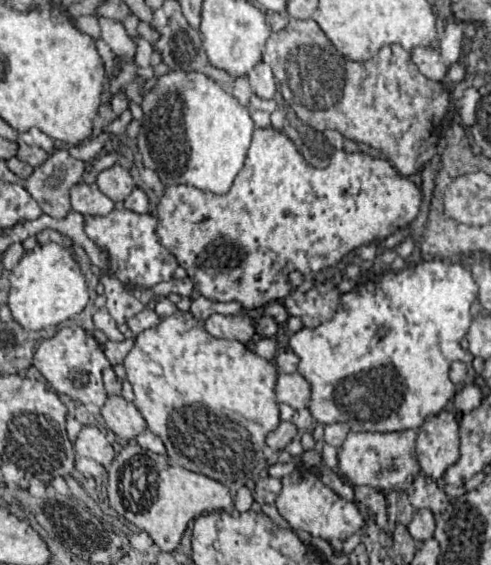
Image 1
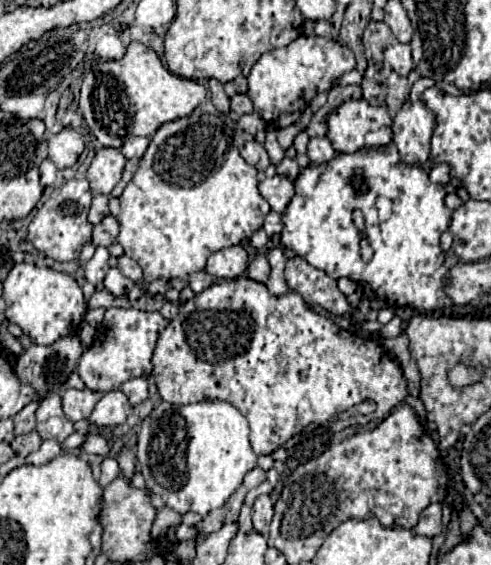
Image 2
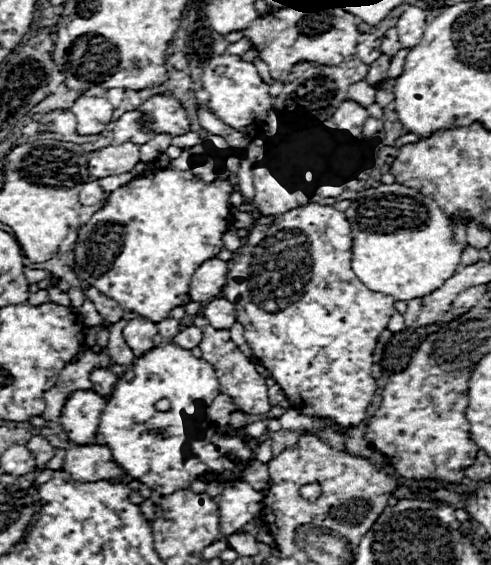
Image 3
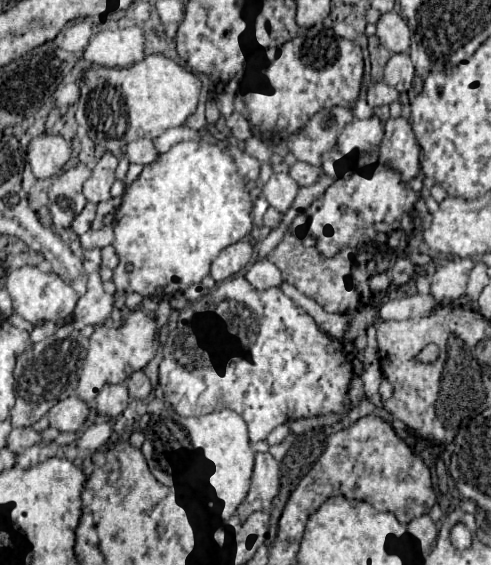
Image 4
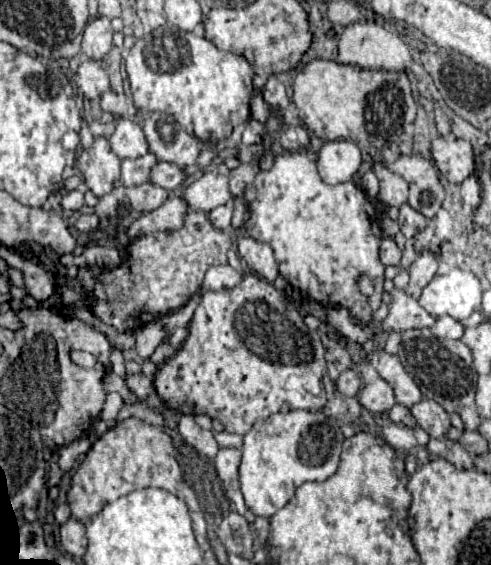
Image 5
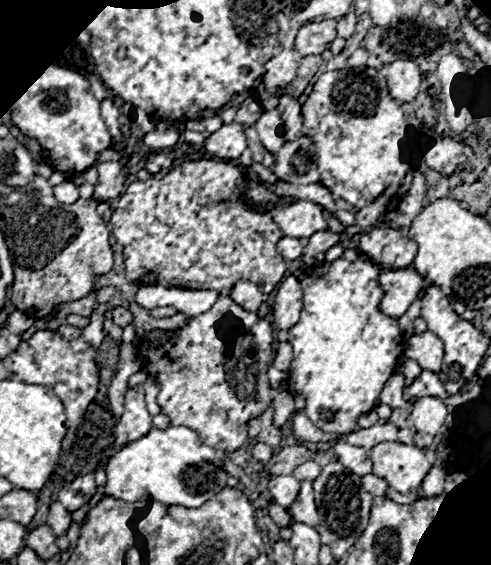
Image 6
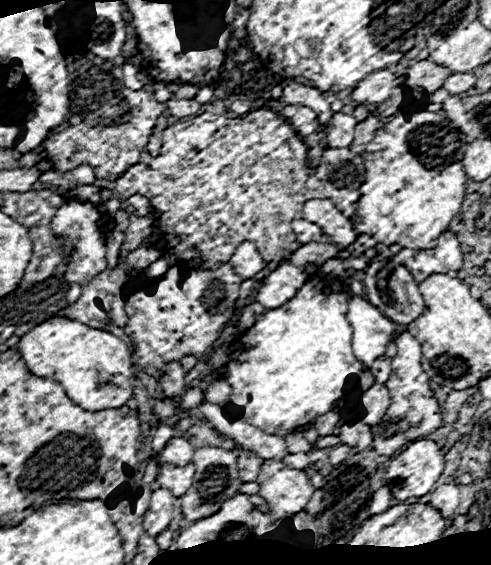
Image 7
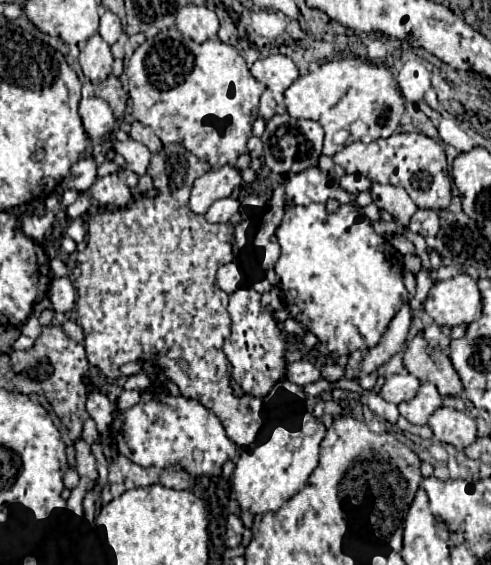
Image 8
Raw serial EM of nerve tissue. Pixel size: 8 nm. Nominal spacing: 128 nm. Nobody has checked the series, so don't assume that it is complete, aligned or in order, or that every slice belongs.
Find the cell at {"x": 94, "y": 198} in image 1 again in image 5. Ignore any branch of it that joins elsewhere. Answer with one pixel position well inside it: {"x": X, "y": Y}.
{"x": 432, "y": 416}

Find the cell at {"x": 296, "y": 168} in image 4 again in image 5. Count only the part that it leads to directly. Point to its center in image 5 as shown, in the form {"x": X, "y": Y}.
{"x": 166, "y": 175}

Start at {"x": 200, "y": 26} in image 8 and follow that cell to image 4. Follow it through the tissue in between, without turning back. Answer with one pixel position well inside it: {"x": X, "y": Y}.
{"x": 313, "y": 4}

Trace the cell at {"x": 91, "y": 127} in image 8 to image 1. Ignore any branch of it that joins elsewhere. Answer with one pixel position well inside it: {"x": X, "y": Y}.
{"x": 421, "y": 525}

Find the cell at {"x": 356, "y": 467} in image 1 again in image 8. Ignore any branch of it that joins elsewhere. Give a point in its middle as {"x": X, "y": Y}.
{"x": 137, "y": 157}

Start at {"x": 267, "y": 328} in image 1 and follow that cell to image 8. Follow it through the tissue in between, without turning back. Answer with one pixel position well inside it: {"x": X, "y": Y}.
{"x": 231, "y": 277}

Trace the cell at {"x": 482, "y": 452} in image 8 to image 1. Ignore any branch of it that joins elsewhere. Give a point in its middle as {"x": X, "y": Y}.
{"x": 32, "y": 154}

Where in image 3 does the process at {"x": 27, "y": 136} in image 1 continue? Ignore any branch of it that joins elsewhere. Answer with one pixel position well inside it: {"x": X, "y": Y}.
{"x": 384, "y": 94}

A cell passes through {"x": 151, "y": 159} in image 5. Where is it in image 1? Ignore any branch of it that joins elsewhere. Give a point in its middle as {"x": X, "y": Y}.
{"x": 335, "y": 433}

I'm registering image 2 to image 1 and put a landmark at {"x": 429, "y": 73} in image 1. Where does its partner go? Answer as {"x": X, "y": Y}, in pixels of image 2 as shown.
{"x": 432, "y": 504}

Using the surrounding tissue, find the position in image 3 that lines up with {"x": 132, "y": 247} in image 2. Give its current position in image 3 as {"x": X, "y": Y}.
{"x": 189, "y": 185}

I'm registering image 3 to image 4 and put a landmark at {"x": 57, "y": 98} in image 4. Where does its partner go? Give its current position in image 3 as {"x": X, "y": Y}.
{"x": 37, "y": 116}

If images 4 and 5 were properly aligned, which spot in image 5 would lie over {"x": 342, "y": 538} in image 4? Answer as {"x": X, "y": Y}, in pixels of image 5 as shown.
{"x": 148, "y": 538}

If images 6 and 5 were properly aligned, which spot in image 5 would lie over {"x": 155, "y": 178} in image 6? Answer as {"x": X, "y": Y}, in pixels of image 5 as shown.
{"x": 76, "y": 256}

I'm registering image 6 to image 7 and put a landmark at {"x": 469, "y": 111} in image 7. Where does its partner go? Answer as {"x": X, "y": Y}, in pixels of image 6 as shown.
{"x": 366, "y": 51}

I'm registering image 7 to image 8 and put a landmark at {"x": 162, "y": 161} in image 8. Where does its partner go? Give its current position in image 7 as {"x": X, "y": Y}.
{"x": 338, "y": 163}

